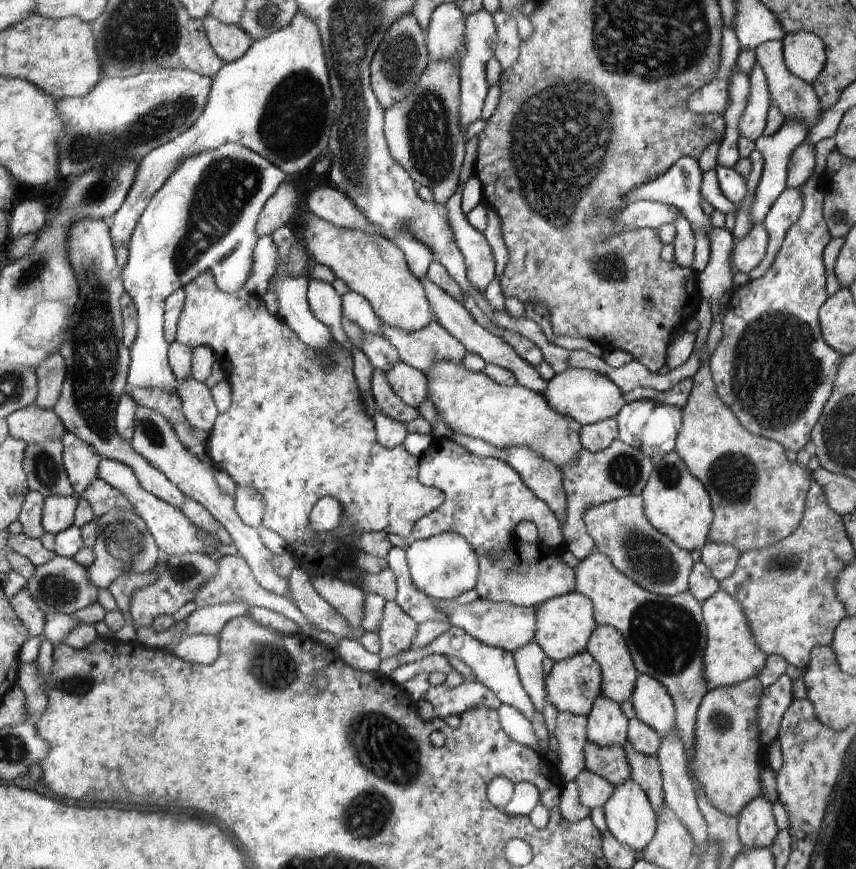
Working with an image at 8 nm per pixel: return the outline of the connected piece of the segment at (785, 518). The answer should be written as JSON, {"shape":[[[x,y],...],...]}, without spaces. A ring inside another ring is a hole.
{"shape":[[[704,361],[700,364],[698,372],[694,374],[692,380],[693,386],[691,393],[688,397],[686,405],[681,409],[682,424],[675,440],[675,451],[685,462],[690,474],[702,482],[703,487],[706,489],[706,492],[708,492],[708,496],[710,497],[711,507],[713,510],[713,521],[711,522],[709,528],[707,542],[733,546],[740,554],[742,554],[748,552],[749,550],[763,549],[764,547],[769,547],[770,545],[784,540],[787,536],[790,536],[796,528],[798,528],[798,525],[802,520],[806,495],[808,489],[810,488],[810,483],[812,482],[810,472],[808,472],[808,469],[802,468],[797,461],[789,462],[788,458],[786,458],[786,451],[779,442],[767,439],[766,437],[761,437],[760,435],[753,435],[751,432],[748,432],[742,424],[740,424],[740,421],[733,415],[733,412],[730,408],[728,408],[728,405],[725,405],[722,400],[720,400],[720,397],[716,392],[711,368],[709,367],[709,361]]]}

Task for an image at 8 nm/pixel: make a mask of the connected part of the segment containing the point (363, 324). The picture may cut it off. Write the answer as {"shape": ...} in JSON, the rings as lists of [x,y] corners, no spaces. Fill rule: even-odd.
{"shape":[[[348,291],[341,296],[343,317],[357,324],[362,331],[382,335],[381,322],[373,311],[371,304],[354,291]]]}

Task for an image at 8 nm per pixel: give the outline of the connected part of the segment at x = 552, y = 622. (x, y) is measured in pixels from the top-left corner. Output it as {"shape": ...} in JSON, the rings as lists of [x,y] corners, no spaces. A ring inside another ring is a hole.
{"shape":[[[566,593],[539,604],[536,609],[536,630],[534,641],[544,651],[548,659],[555,663],[584,651],[592,630],[597,625],[594,620],[593,604],[583,594]]]}

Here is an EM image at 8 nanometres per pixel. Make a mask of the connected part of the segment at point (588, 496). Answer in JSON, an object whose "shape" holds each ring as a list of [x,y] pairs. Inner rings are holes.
{"shape":[[[616,439],[608,448],[595,453],[582,448],[573,465],[560,467],[561,483],[567,498],[565,519],[561,522],[562,549],[569,550],[578,560],[584,560],[594,551],[595,542],[584,524],[584,512],[628,495],[640,495],[653,471],[653,464],[654,460],[645,452]]]}

